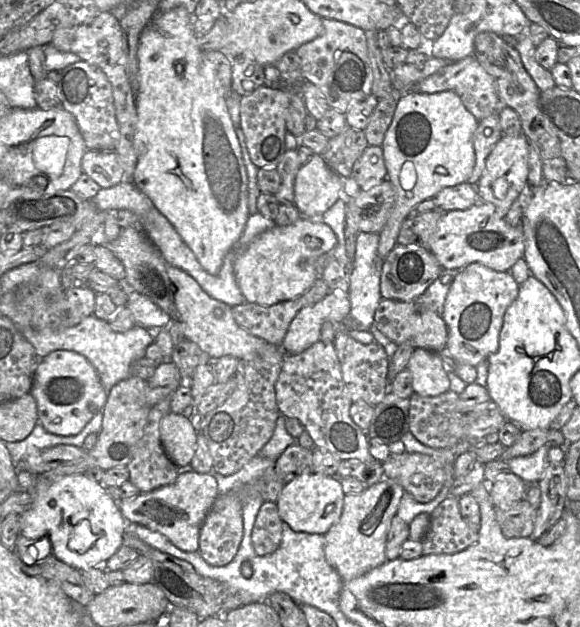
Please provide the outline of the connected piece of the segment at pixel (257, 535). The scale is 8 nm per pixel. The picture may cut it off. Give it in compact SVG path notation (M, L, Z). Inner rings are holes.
M264 502L256 516L252 530L252 545L259 556L276 551L282 539L282 523L275 502Z

